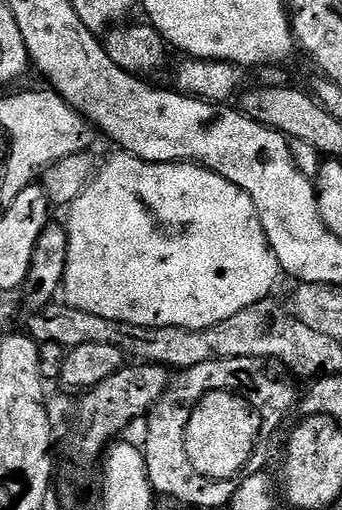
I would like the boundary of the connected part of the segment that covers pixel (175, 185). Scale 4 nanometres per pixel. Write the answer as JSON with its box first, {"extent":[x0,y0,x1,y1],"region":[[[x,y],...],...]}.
{"extent":[63,152,282,329],"region":[[[114,152],[114,157],[105,166],[98,168],[85,190],[81,192],[73,204],[68,206],[69,250],[67,251],[67,267],[63,282],[64,304],[76,309],[85,308],[91,315],[103,315],[103,319],[115,319],[123,323],[135,323],[143,327],[183,327],[184,329],[206,329],[215,327],[215,323],[223,323],[223,319],[231,319],[231,315],[239,315],[243,307],[251,307],[264,297],[270,296],[277,285],[277,277],[282,276],[281,265],[269,246],[269,239],[263,229],[263,223],[255,211],[255,203],[235,183],[223,179],[210,169],[202,169],[192,163],[174,163],[160,165],[154,161],[144,161],[132,157],[127,152]]]}

